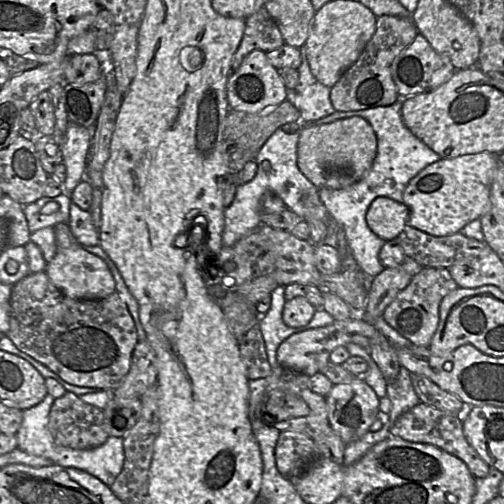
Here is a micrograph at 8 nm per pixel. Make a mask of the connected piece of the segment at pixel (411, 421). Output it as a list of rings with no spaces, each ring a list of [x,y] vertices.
[[[419,402],[399,416],[390,429],[390,436],[410,442],[431,444],[454,455],[467,465],[476,479],[484,478],[489,473],[489,464],[480,457],[464,435],[463,417],[461,415],[454,415]]]

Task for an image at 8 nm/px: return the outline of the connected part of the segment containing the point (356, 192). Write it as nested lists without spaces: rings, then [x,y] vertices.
[[[399,97],[390,106],[347,112],[335,111],[319,120],[301,124],[298,131],[293,134],[300,135],[305,125],[326,124],[354,116],[365,119],[372,126],[377,137],[377,154],[368,174],[343,189],[321,187],[318,190],[318,196],[326,207],[329,218],[343,227],[347,243],[359,269],[371,277],[385,270],[379,259],[379,253],[387,241],[377,236],[366,222],[366,213],[370,204],[377,197],[387,197],[403,203],[403,193],[410,180],[428,165],[442,159],[405,126],[401,113],[405,99],[405,97]]]

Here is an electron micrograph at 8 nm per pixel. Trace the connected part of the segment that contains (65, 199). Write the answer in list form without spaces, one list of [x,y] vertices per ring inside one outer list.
[[[61,194],[55,198],[43,197],[33,204],[24,205],[31,233],[60,223],[68,224],[71,203],[70,196]]]

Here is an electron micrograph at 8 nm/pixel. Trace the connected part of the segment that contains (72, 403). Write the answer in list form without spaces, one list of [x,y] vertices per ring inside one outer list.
[[[66,392],[54,400],[49,413],[48,428],[56,445],[72,449],[95,448],[102,445],[109,437],[103,410],[83,402],[71,392]]]

